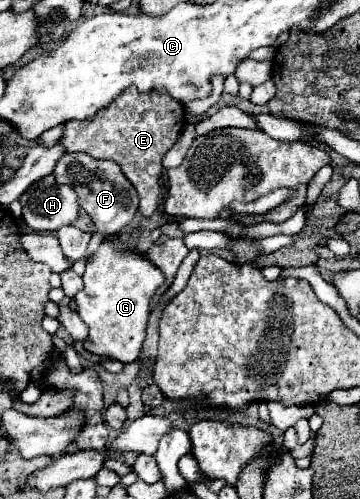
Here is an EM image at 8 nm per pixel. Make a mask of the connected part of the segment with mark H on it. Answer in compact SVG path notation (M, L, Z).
M53 175L29 185L19 203L23 205L23 221L43 233L55 233L65 225L73 225L81 213L77 193L69 185L59 185Z

